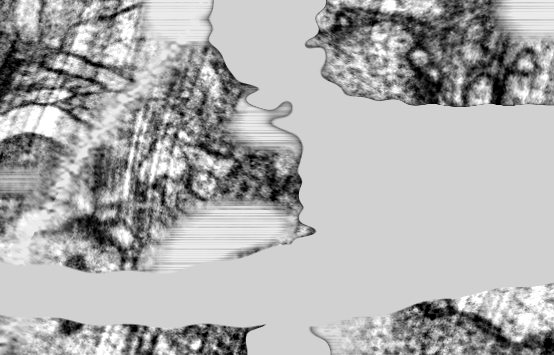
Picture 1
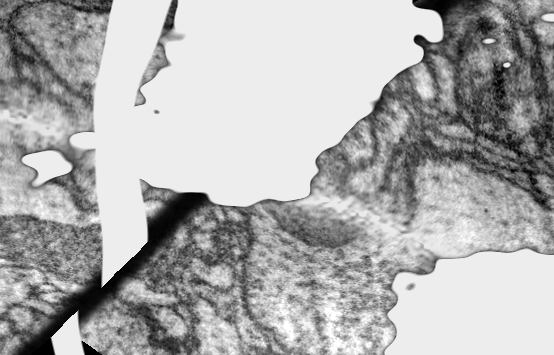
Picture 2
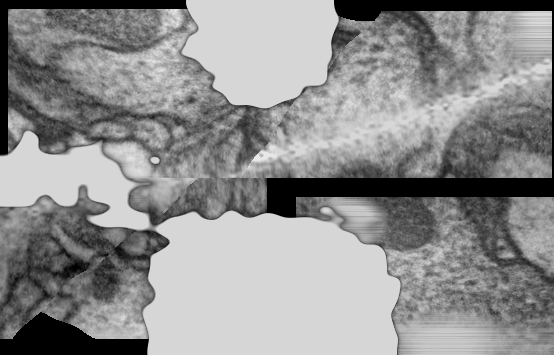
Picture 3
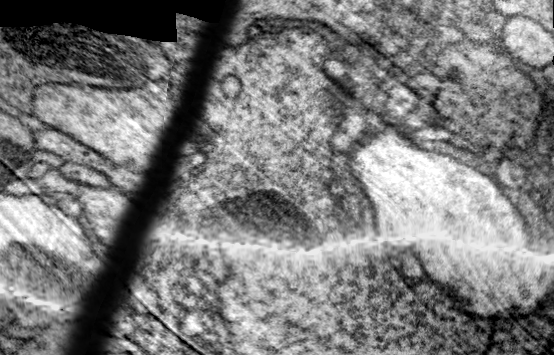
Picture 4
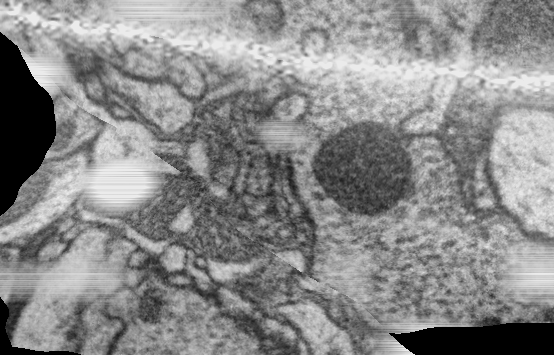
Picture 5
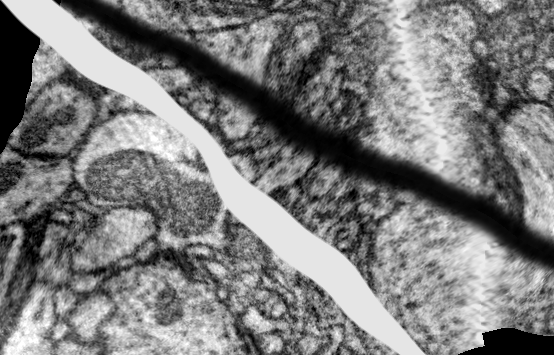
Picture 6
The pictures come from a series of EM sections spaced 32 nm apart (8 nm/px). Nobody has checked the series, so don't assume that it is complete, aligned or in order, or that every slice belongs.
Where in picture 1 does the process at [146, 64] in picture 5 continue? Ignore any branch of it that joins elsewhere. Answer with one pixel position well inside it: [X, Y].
[81, 87]

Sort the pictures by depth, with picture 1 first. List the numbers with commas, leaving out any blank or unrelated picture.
1, 6, 4, 2, 3, 5

